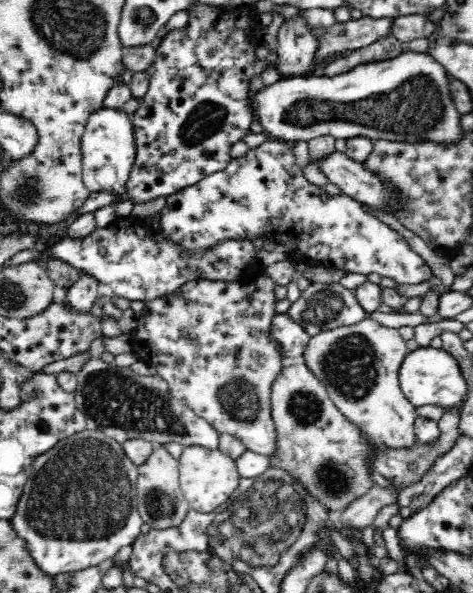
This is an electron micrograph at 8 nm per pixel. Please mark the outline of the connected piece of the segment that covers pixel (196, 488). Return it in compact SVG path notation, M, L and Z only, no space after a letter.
M198 445L185 447L177 462L179 463L179 484L184 498L190 508L199 513L215 511L235 493L242 479L235 459L216 448L203 448Z

